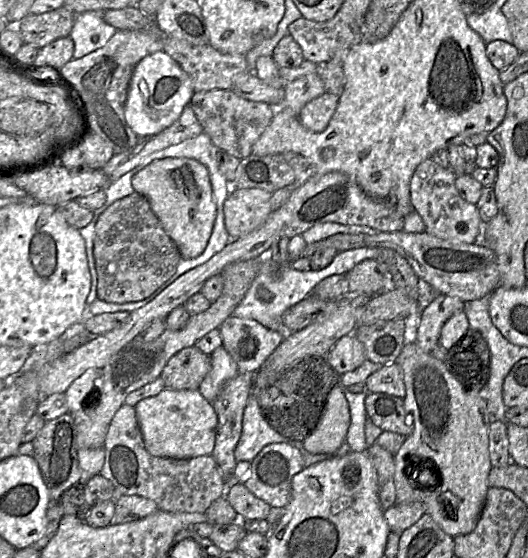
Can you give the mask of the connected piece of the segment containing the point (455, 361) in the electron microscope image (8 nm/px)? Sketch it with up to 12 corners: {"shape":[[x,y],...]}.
{"shape":[[469,328],[447,351],[448,371],[469,394],[490,376],[490,350]]}

